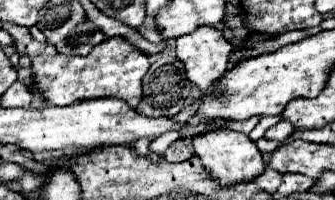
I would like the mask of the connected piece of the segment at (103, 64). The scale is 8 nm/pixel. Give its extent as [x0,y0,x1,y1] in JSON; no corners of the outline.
[20,37,150,105]

